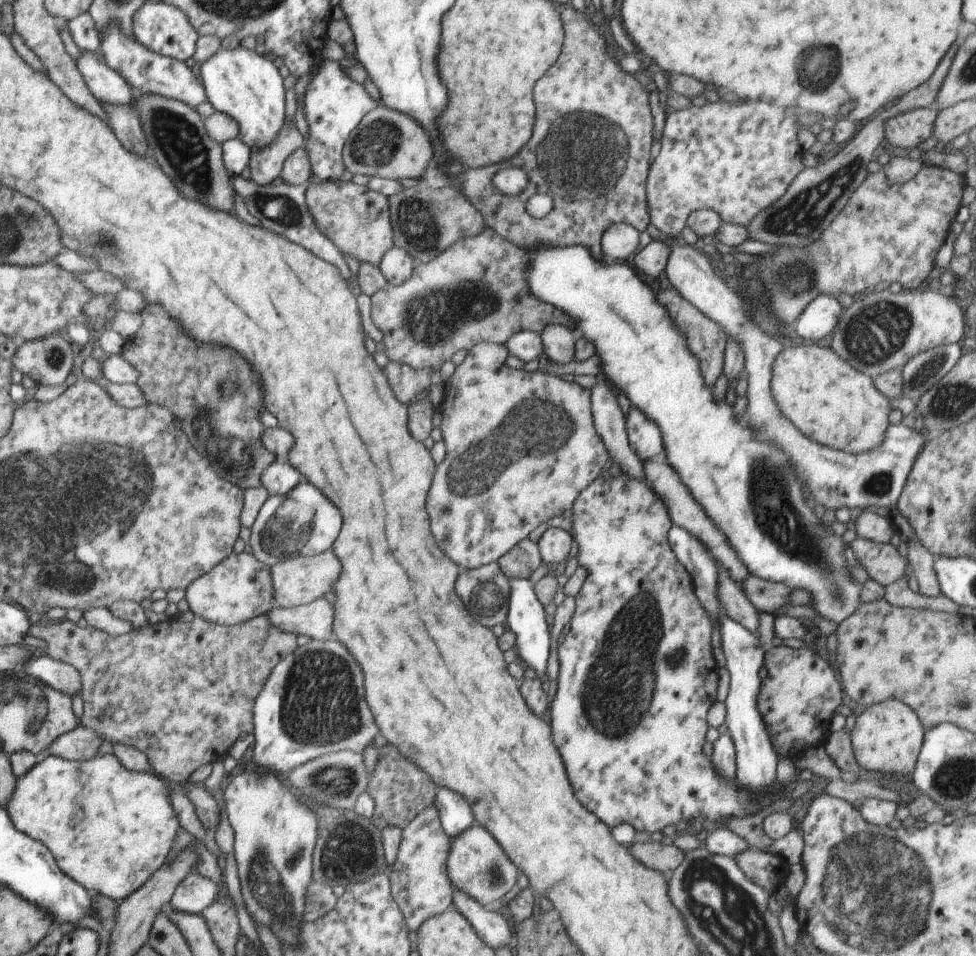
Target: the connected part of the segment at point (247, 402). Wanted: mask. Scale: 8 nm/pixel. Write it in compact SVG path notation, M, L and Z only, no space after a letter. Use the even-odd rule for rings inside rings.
M160 304L148 305L141 312L142 326L140 330L134 334L132 339L125 340L123 345L123 351L121 356L128 362L133 368L138 370L137 386L142 390L142 396L147 403L157 404L165 407L176 419L180 420L182 424L181 430L188 436L190 444L198 450L214 466L216 472L220 474L227 482L234 482L242 491L246 491L252 488L262 487L262 472L274 464L277 455L274 452L269 452L262 444L262 434L264 434L264 424L260 422L260 412L264 412L264 390L262 390L262 382L260 382L260 376L256 376L256 372L252 370L252 366L242 358L238 356L236 352L232 352L230 348L212 348L208 344L196 344L186 332L184 332L184 326L178 322L178 320L172 320L168 316L168 312L160 306Z

